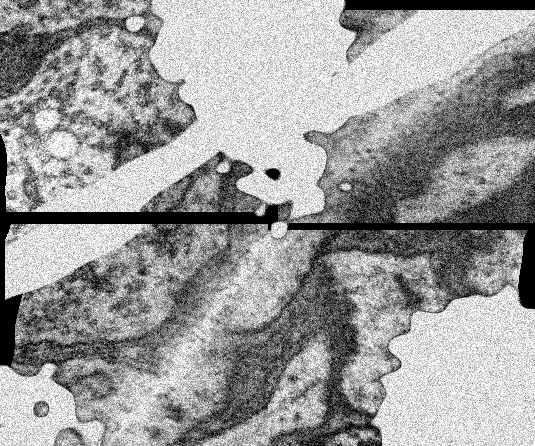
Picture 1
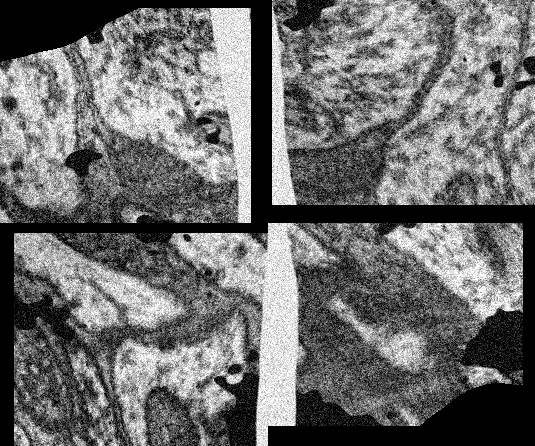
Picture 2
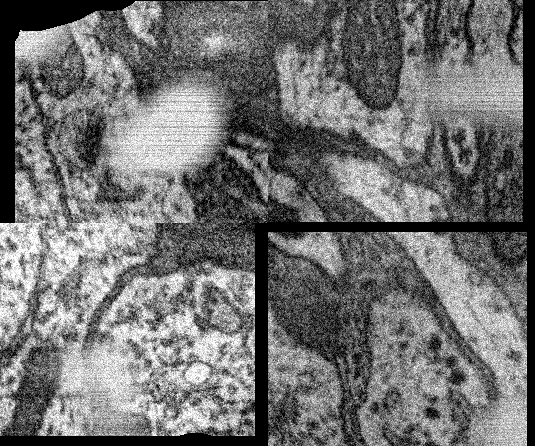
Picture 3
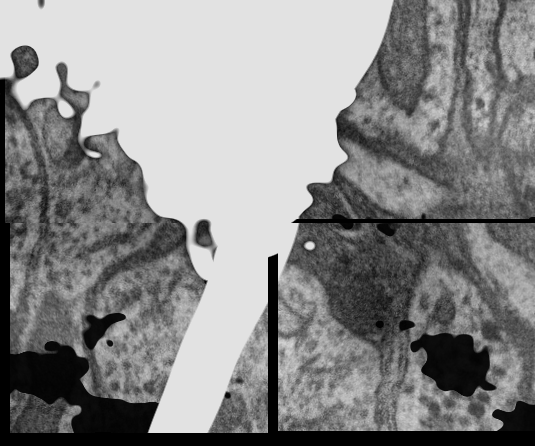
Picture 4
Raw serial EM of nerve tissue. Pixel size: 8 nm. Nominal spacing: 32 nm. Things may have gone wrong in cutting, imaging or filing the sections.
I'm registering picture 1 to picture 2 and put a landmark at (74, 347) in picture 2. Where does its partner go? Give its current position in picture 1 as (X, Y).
(338, 443)

